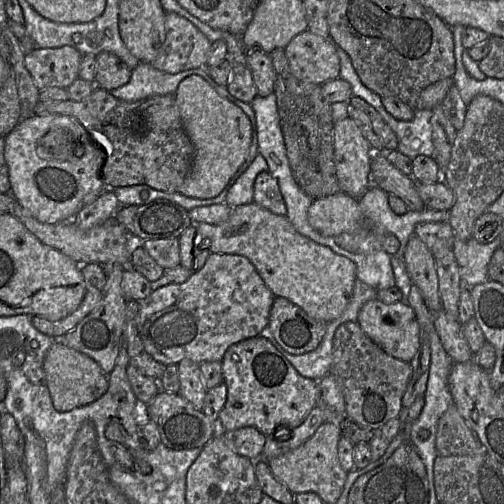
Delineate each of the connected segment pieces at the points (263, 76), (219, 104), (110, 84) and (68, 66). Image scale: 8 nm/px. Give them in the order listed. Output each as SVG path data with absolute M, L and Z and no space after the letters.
M258 47L245 49L257 95L266 97L274 92L275 71L269 54Z
M201 76L182 80L175 92L183 127L194 146L189 174L178 193L197 199L218 196L244 163L252 141L252 126L243 110L218 94Z
M101 52L96 56L95 84L107 91L119 88L129 82L132 70L117 55Z
M70 46L34 49L25 56L25 66L40 91L49 87L67 89L79 78L82 57Z

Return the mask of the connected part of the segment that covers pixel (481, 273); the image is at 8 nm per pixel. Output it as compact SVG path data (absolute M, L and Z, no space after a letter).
M500 235L487 244L480 243L473 237L467 241L455 239L453 251L465 286L473 287L490 281L488 264L493 253L500 247Z

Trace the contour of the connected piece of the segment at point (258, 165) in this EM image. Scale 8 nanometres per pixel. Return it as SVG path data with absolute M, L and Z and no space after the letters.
M258 153L246 171L229 189L224 203L230 207L252 203L254 182L256 176L262 171L268 171L268 164L266 159Z

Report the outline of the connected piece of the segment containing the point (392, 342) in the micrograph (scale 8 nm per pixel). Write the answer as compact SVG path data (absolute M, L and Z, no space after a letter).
M379 299L366 302L358 313L358 323L365 334L387 354L410 362L420 345L420 325L414 310L405 302L386 304Z

